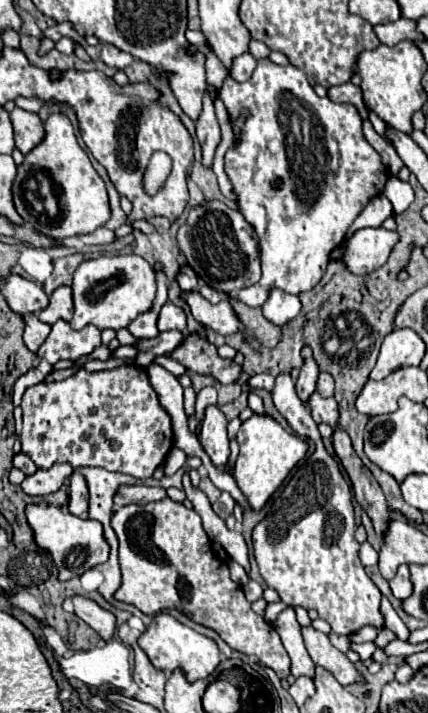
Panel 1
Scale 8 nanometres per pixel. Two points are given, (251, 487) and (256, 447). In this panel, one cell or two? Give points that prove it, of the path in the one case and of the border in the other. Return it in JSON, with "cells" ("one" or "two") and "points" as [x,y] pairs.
{"cells":"one","points":[[260,469]]}

